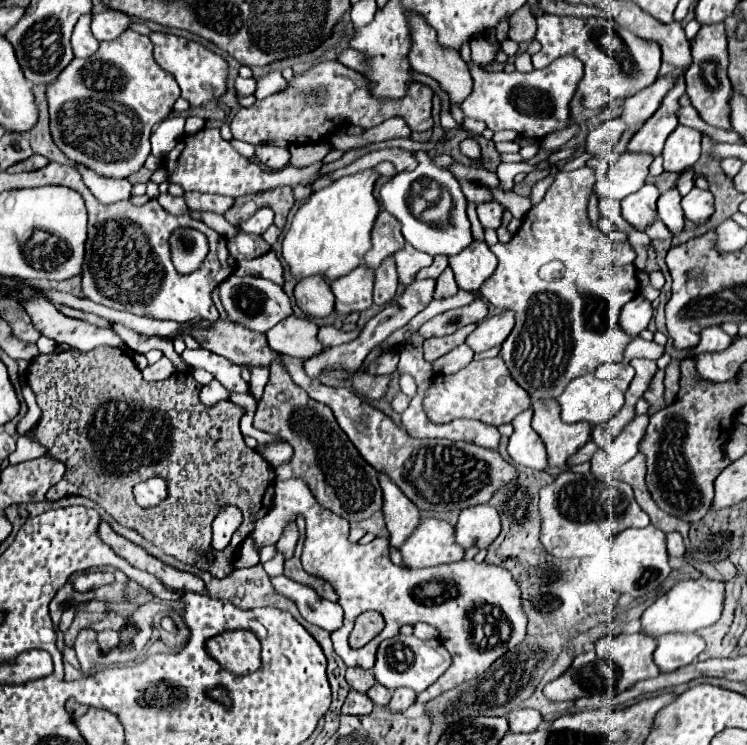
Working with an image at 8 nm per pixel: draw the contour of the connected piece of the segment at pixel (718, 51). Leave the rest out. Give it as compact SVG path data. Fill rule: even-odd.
M710 24L702 26L696 38L690 42L692 46L692 64L686 72L686 94L692 100L692 106L698 110L700 118L716 128L730 128L730 108L728 108L728 96L730 96L730 78L726 74L728 70L728 36L726 36L726 26L724 24Z

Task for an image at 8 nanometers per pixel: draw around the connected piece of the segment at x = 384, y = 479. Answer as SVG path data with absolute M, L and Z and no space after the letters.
M378 472L378 480L384 494L382 514L390 532L390 544L394 548L400 548L416 528L420 510L416 508L416 504L412 504L412 500L408 500L408 496L404 496L404 492L400 492L400 488L396 488L396 484L392 484L392 478L386 472Z

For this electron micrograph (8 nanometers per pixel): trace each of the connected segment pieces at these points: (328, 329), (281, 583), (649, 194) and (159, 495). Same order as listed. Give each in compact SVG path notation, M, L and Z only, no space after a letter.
M320 326L318 328L318 340L324 346L328 346L328 344L338 346L338 344L344 344L344 342L354 340L356 336L358 336L358 330L354 330L354 332L342 332L342 330L334 328L334 326Z
M286 576L272 578L272 586L278 594L290 598L298 606L304 620L308 620L328 632L342 626L342 608L338 606L338 602L320 598L310 586L294 582Z
M646 184L638 192L626 196L622 200L622 216L638 230L646 230L658 216L656 216L656 200L660 192L654 184Z
M152 476L134 486L134 498L140 506L152 508L168 498L168 484L162 476Z

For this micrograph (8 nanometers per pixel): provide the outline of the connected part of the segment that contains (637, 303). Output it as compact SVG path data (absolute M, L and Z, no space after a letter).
M638 294L622 308L620 328L624 328L624 332L630 332L630 336L638 336L642 330L648 328L650 318L652 318L652 306L642 294Z

